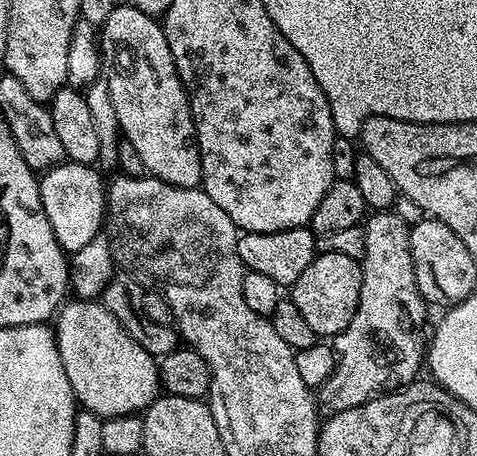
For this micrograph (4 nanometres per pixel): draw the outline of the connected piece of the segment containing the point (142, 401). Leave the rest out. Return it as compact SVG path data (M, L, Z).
M78 298L65 302L55 316L54 330L58 353L62 357L62 369L66 369L70 389L83 410L99 415L103 420L119 415L134 415L143 413L161 394L157 360L146 353L146 349L142 349L142 345L138 345L138 341L134 341L134 337L130 337L126 329L122 329L118 317L114 317L114 313L110 313L103 302Z

